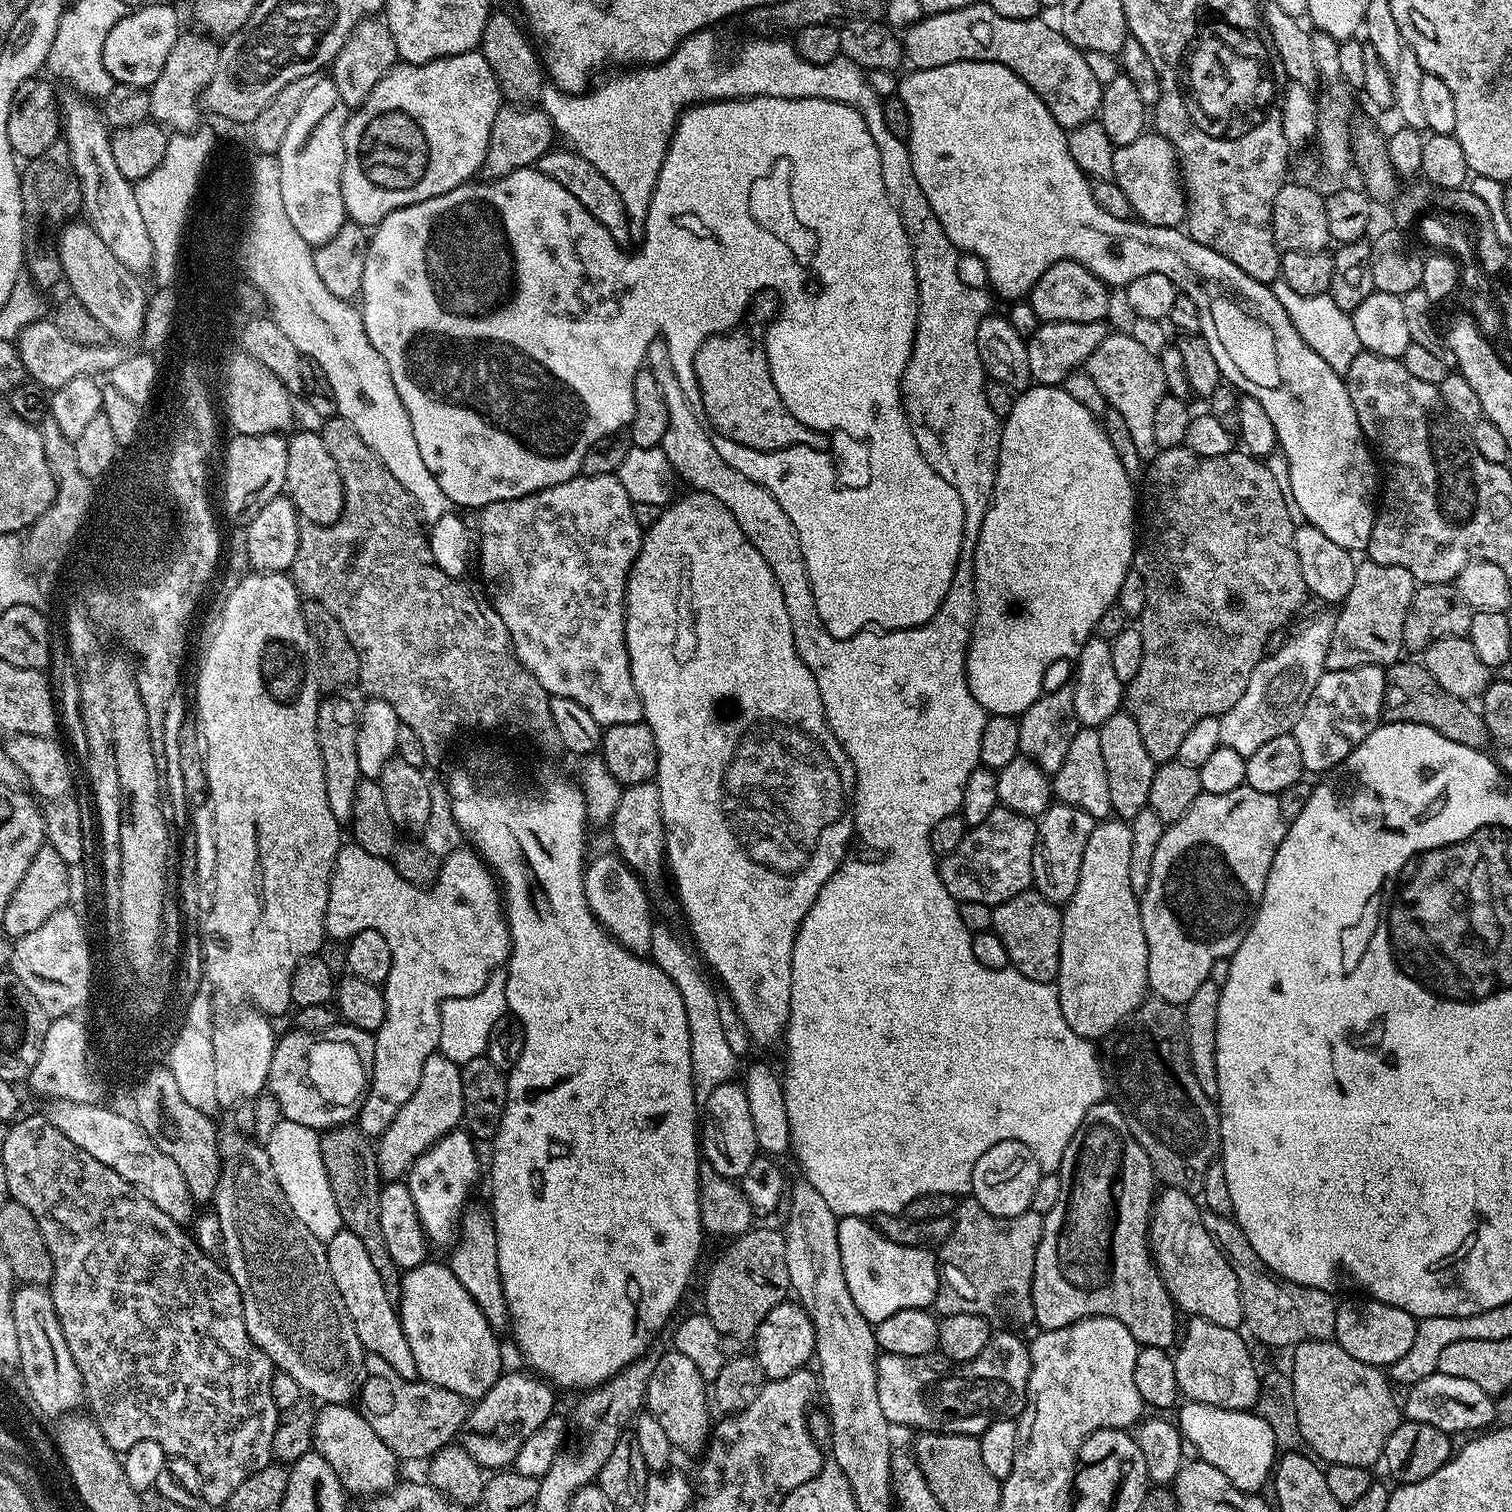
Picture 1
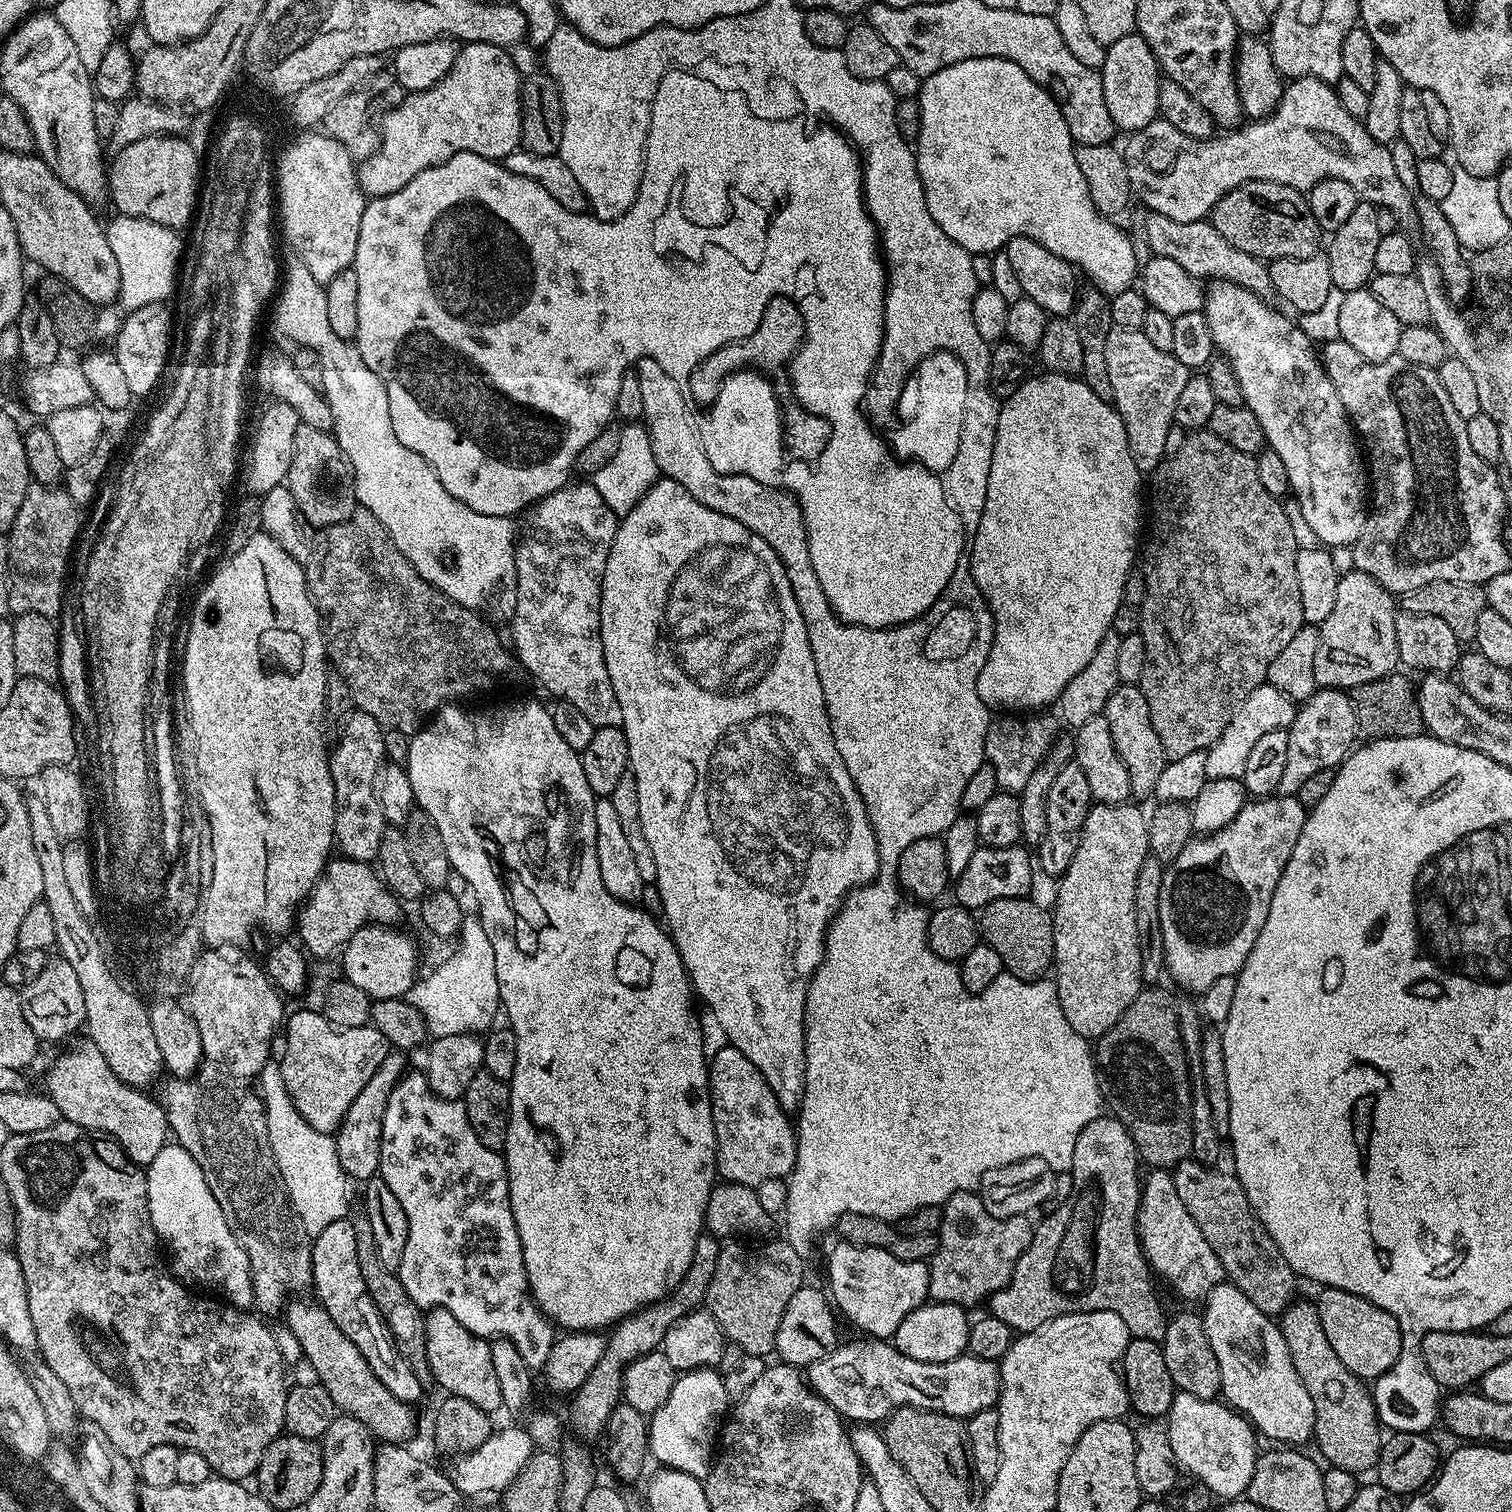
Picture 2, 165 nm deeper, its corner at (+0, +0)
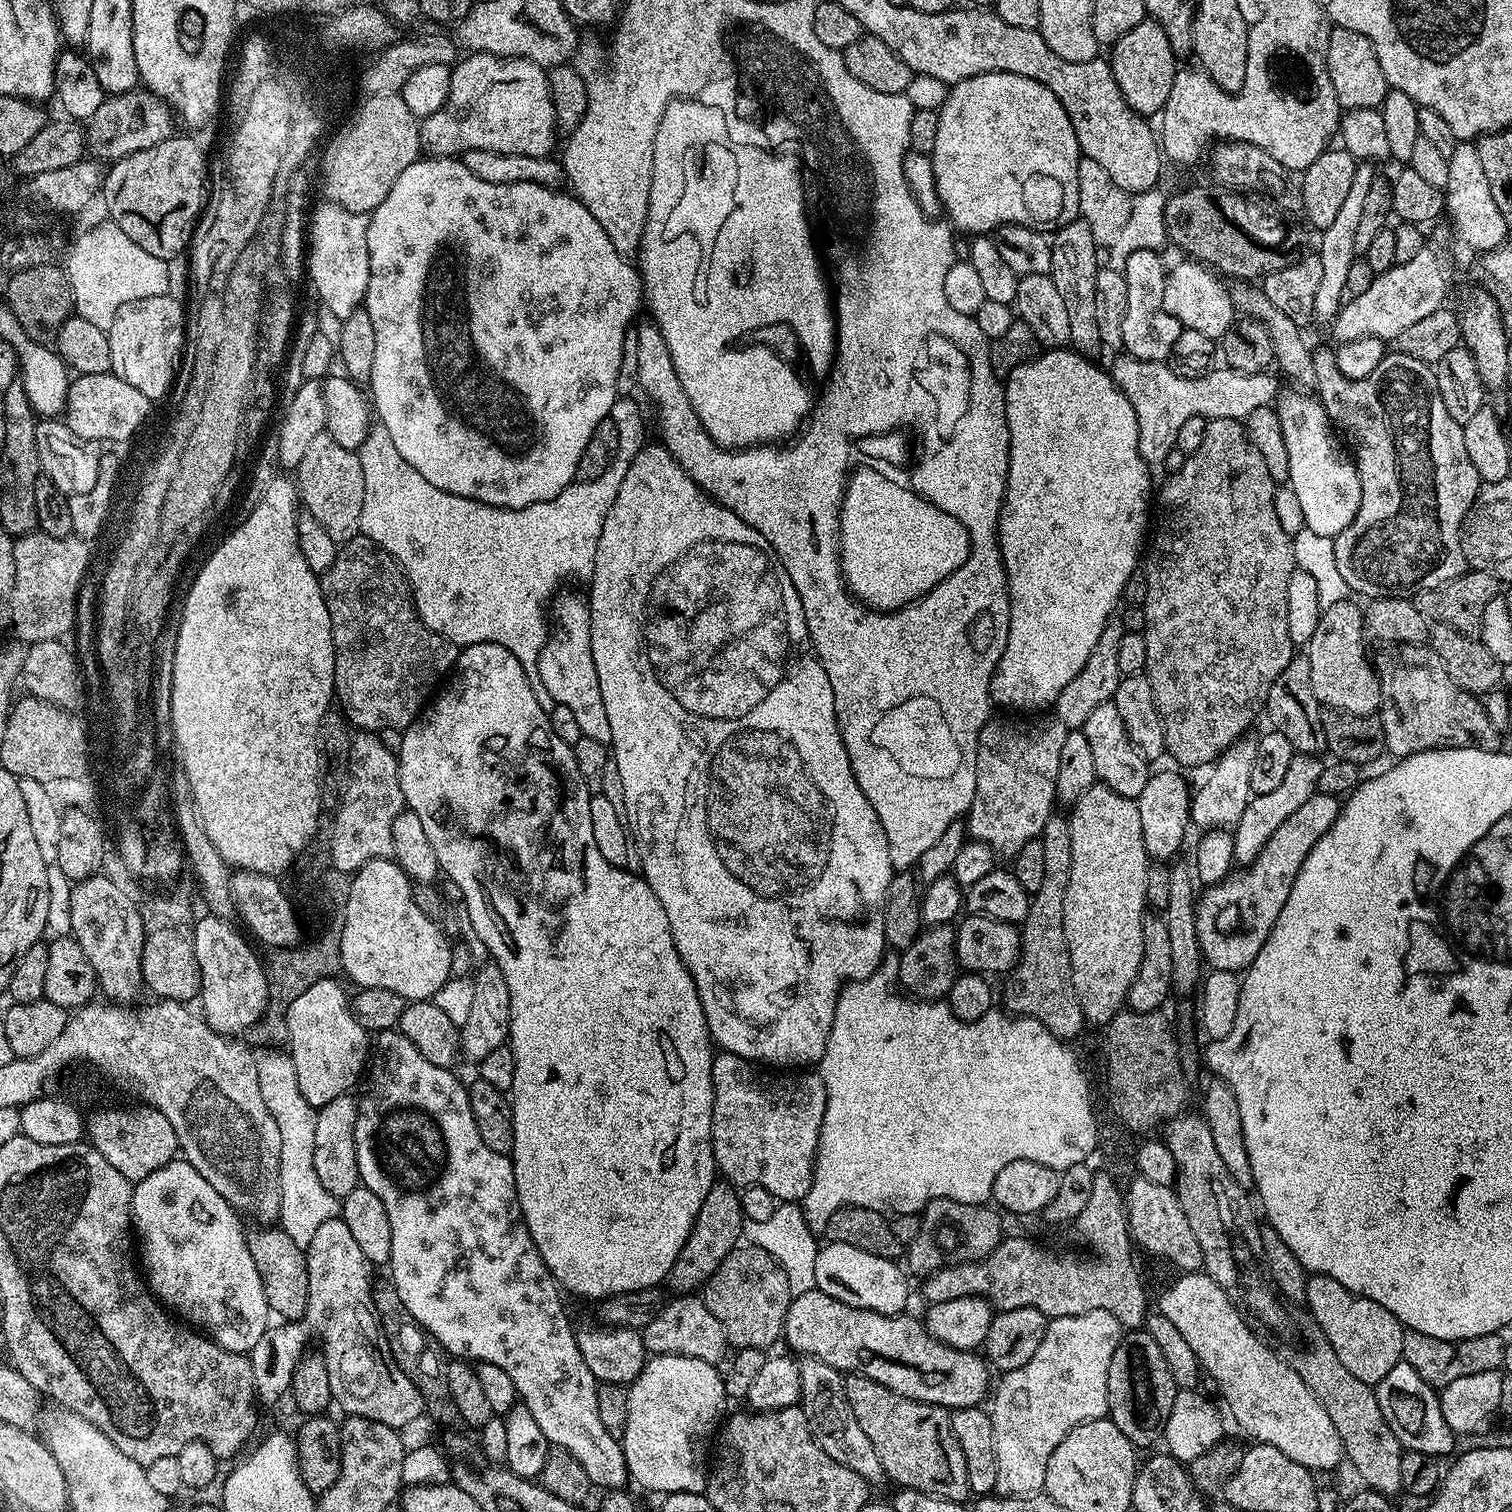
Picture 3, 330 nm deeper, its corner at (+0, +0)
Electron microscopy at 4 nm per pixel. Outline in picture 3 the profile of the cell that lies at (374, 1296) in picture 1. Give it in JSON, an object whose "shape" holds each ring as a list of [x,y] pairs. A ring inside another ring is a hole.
{"shape":[[[342,1218],[327,1220],[318,1226],[314,1238],[310,1238],[310,1246],[306,1250],[306,1270],[308,1271],[308,1309],[302,1319],[310,1322],[313,1333],[324,1343],[322,1355],[326,1362],[326,1370],[330,1374],[330,1390],[335,1407],[340,1407],[348,1416],[370,1418],[374,1422],[382,1422],[397,1430],[404,1430],[407,1424],[415,1422],[419,1416],[425,1415],[422,1394],[402,1374],[402,1370],[394,1362],[388,1352],[388,1342],[382,1335],[376,1313],[372,1311],[373,1277],[368,1277],[370,1265],[366,1254],[354,1242],[350,1229]]]}

